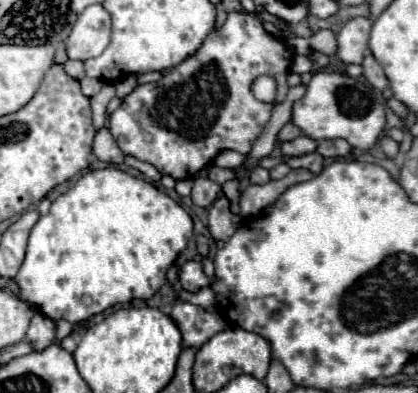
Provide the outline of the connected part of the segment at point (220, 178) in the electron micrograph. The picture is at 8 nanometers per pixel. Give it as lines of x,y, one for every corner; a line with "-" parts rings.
213,165
213,167
209,169
209,179
215,181
215,183
219,183
219,185
223,185
223,183
229,181
229,179
237,179
237,175
235,175
235,169
223,169
223,167

